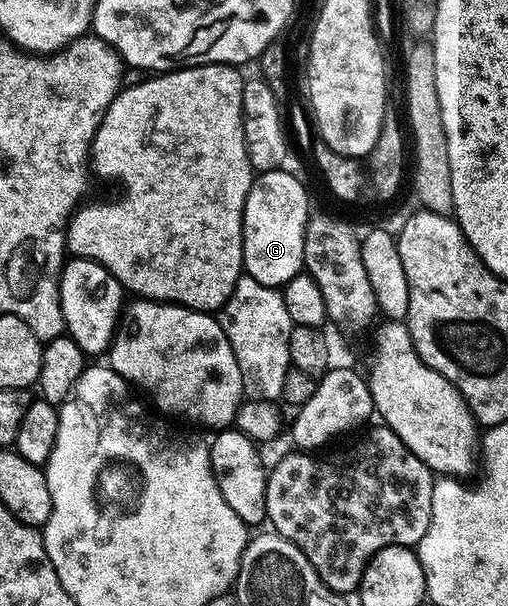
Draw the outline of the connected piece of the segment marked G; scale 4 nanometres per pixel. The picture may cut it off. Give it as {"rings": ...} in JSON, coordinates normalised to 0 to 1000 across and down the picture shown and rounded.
{"rings":[[[565,281],[510,284],[488,314],[476,361],[476,439],[490,460],[530,475],[553,477],[596,447],[598,393],[608,366],[610,323],[602,310]]]}

